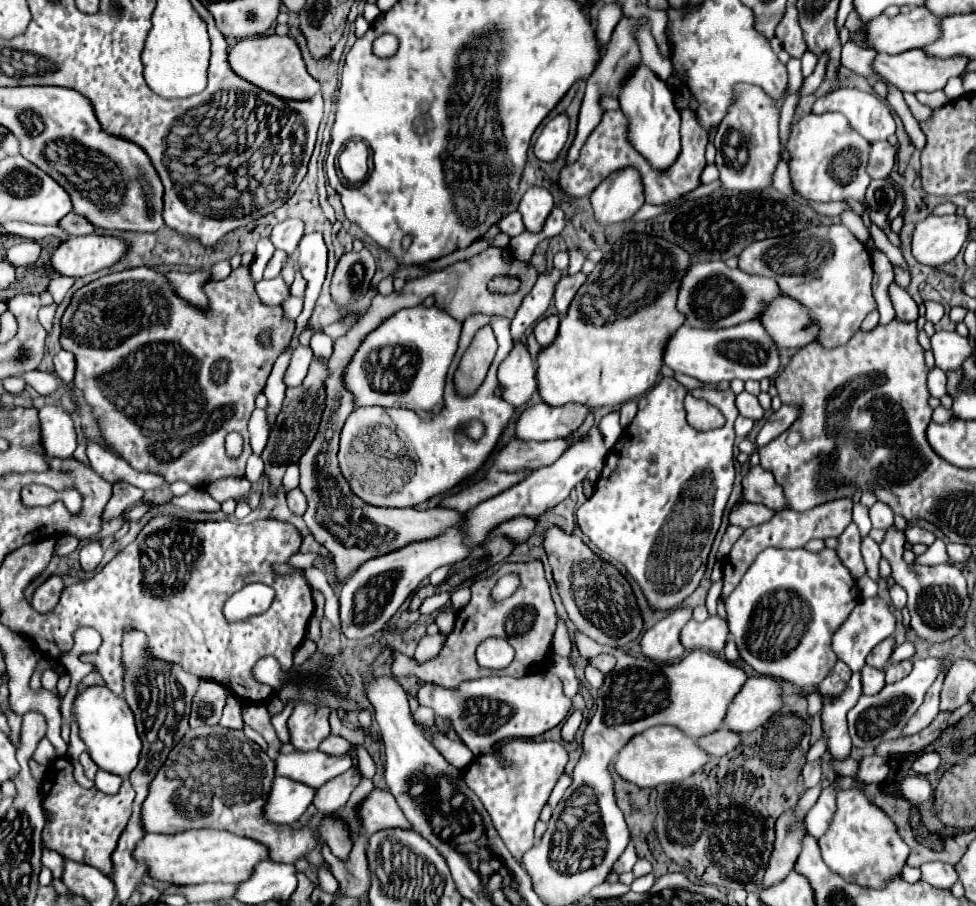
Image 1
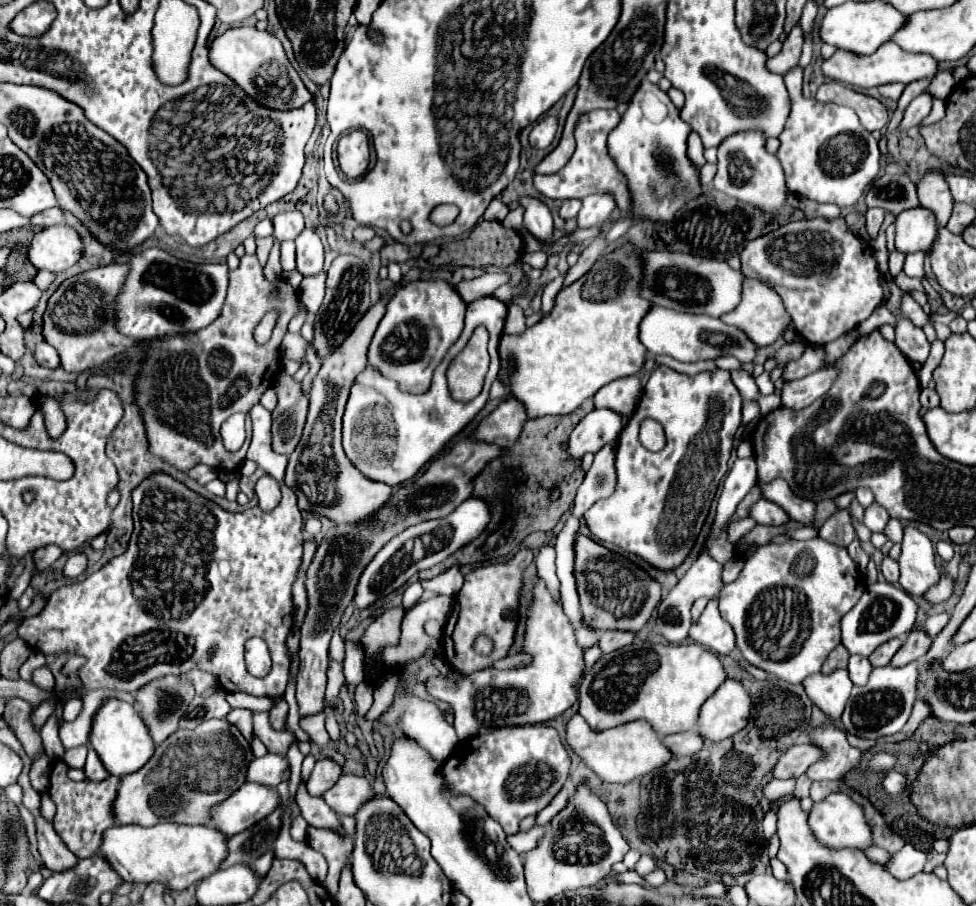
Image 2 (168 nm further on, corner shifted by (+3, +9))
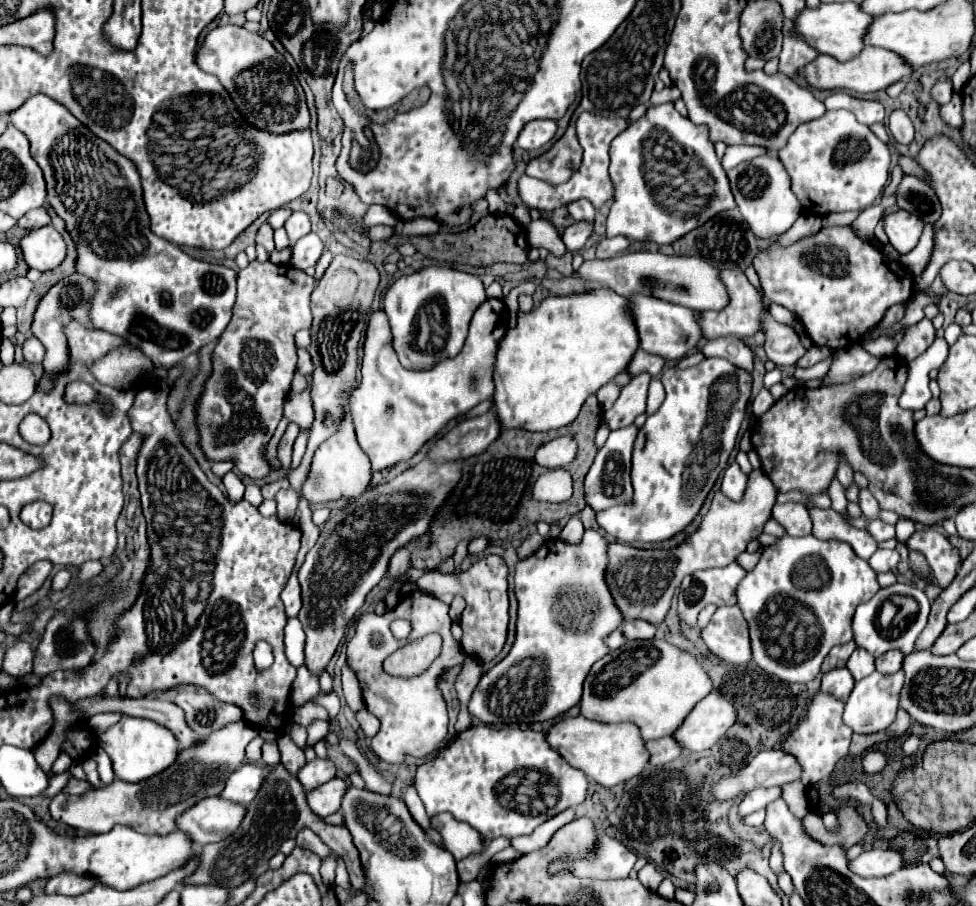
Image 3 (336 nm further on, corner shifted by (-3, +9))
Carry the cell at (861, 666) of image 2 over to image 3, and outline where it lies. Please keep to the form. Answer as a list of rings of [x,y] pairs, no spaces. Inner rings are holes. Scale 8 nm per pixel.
[[[858,647],[858,649],[852,653],[852,657],[848,659],[848,665],[846,665],[846,667],[850,669],[852,677],[854,677],[856,681],[860,681],[860,679],[868,677],[868,675],[874,671],[874,657],[868,655],[868,651],[864,651],[864,649]]]

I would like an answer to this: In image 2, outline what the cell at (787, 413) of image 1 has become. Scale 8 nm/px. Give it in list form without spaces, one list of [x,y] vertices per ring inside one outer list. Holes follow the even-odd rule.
[[[824,369],[824,371],[812,373],[804,379],[784,383],[782,393],[780,393],[780,399],[782,399],[780,405],[786,409],[794,409],[794,411],[808,407],[810,403],[814,403],[820,395],[824,395],[830,389],[832,381],[836,379],[834,375],[836,375],[834,371]]]

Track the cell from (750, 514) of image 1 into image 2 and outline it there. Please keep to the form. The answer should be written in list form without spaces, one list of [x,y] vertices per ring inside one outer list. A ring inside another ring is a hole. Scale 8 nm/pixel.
[[[760,499],[754,503],[754,507],[750,509],[750,517],[760,525],[782,525],[790,519],[778,505],[766,499]]]

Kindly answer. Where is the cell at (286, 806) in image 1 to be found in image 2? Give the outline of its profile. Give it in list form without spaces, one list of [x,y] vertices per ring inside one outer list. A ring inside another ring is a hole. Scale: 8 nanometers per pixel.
[[[246,783],[224,803],[214,807],[212,825],[230,837],[274,813],[280,805],[278,789],[270,785],[262,787],[262,783]]]

